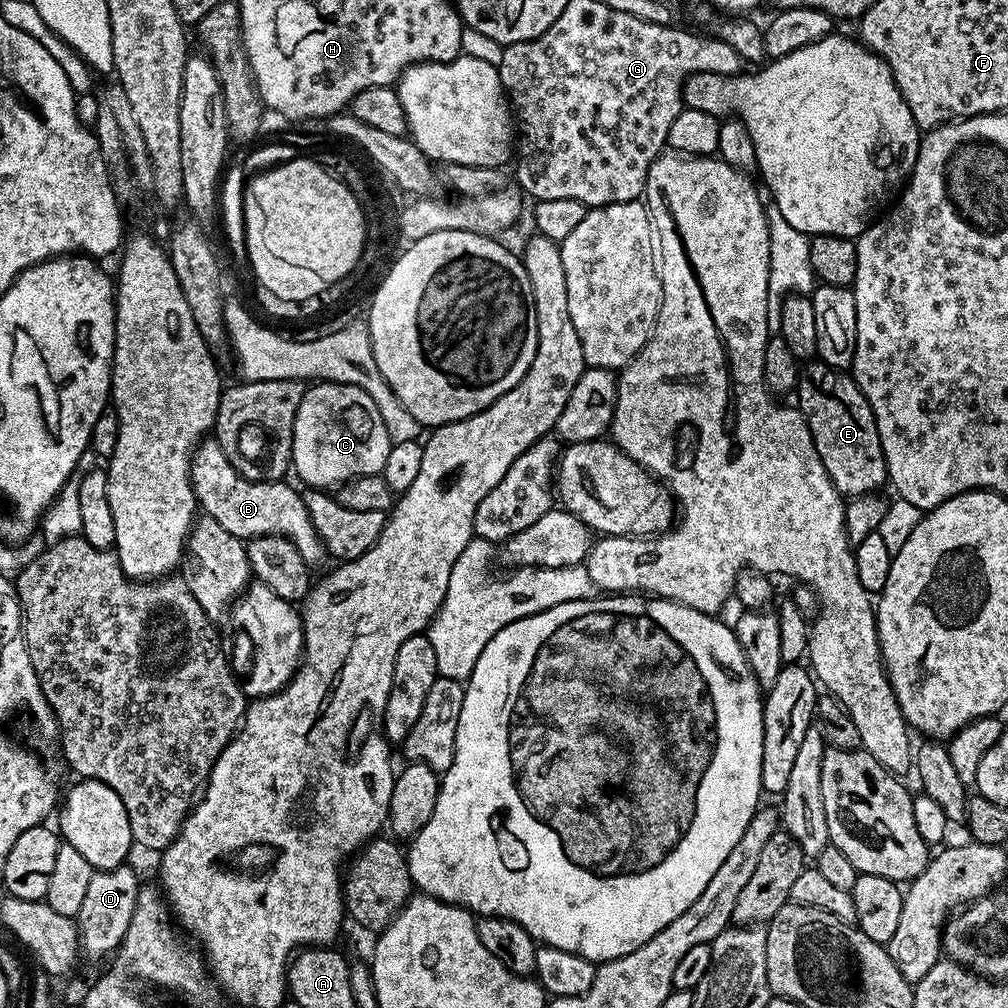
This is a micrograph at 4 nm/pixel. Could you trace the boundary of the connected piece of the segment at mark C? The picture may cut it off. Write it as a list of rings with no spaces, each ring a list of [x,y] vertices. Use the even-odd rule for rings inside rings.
[[[316,382],[305,391],[292,423],[292,468],[308,483],[309,489],[316,490],[325,486],[332,490],[349,480],[374,475],[378,470],[383,470],[386,466],[386,454],[390,454],[392,445],[386,422],[382,422],[382,414],[378,414],[378,406],[374,406],[374,398],[370,398],[366,390],[353,384]]]

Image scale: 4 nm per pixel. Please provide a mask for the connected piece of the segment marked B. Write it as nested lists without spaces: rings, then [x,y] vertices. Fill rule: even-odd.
[[[205,438],[197,444],[192,452],[190,466],[190,482],[196,495],[196,503],[203,515],[214,518],[230,534],[239,540],[250,541],[256,536],[285,536],[292,540],[307,562],[309,569],[317,570],[324,563],[329,563],[330,557],[324,544],[310,522],[310,516],[304,505],[303,495],[288,485],[288,482],[271,480],[247,480],[234,470],[230,458],[226,458],[226,450],[214,438]]]

